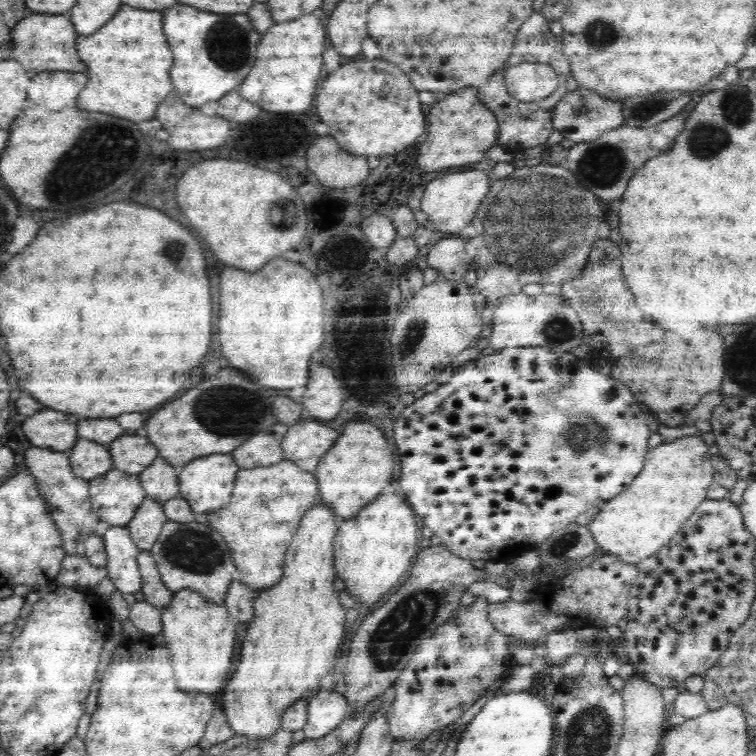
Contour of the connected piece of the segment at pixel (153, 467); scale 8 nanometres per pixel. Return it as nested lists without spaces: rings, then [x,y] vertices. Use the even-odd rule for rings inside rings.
[[[156,458],[138,476],[147,497],[158,503],[179,497],[178,469],[170,466],[164,458]]]

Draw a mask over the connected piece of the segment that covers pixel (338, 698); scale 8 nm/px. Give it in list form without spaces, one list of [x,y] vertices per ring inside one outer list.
[[[318,691],[308,698],[308,720],[304,724],[307,738],[322,738],[342,724],[348,712],[348,701],[339,692]]]

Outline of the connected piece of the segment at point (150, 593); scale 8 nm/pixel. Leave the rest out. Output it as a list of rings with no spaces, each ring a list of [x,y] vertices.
[[[141,551],[137,557],[138,568],[142,575],[142,588],[140,595],[155,607],[165,608],[172,602],[174,591],[166,587],[161,579],[160,571],[150,551]]]

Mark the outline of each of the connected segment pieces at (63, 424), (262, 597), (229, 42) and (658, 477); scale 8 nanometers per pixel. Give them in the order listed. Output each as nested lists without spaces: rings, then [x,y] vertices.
[[[42,410],[30,416],[22,424],[22,428],[26,438],[32,442],[32,446],[64,452],[64,450],[70,450],[78,440],[76,424],[78,424],[78,418],[74,414]]]
[[[319,500],[300,522],[286,554],[282,580],[254,598],[254,620],[244,636],[236,672],[222,692],[221,709],[235,735],[268,740],[281,730],[286,708],[304,699],[306,692],[320,690],[322,678],[333,670],[347,613],[338,601],[334,563],[336,526],[342,523]]]
[[[172,6],[163,11],[164,34],[174,52],[174,66],[170,70],[172,82],[178,88],[180,100],[192,107],[220,100],[228,92],[237,90],[256,62],[260,34],[244,14],[216,14],[202,12],[190,6]]]
[[[699,435],[686,436],[672,442],[661,443],[649,449],[642,472],[621,494],[600,506],[600,513],[587,526],[598,547],[606,554],[616,555],[628,564],[642,562],[667,546],[670,540],[692,517],[698,506],[707,499],[708,488],[716,482],[716,467],[711,459],[711,448]]]

